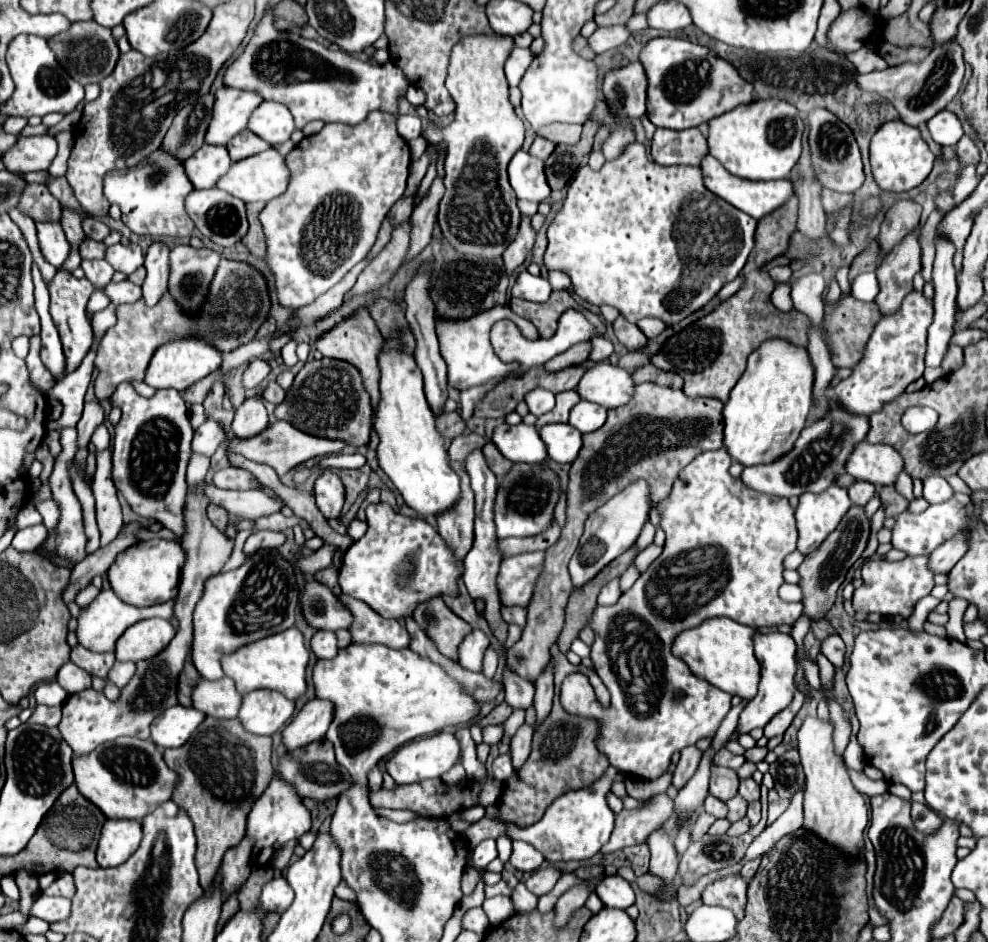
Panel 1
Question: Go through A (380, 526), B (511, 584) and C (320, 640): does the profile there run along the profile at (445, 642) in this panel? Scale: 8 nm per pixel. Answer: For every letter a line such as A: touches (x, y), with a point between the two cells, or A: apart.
A: touches (427, 599)
B: apart
C: apart

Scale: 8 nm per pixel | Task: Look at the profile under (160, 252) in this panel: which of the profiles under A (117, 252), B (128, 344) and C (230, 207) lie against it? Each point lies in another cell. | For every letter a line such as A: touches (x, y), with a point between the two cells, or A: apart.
A: touches (144, 257)
B: touches (156, 303)
C: apart

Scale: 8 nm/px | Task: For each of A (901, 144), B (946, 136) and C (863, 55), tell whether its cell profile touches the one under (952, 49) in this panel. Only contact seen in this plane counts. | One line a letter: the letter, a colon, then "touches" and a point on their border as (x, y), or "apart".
A: touches (907, 123)
B: touches (935, 114)
C: touches (873, 70)

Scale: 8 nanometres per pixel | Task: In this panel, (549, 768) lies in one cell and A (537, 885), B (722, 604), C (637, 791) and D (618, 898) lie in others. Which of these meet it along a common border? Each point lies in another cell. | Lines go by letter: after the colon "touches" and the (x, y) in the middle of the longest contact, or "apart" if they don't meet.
A: apart
B: touches (594, 735)
C: apart
D: apart

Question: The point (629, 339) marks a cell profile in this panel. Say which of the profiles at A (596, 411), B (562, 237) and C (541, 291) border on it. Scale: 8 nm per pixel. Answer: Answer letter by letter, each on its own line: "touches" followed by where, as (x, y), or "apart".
A: apart
B: touches (627, 319)
C: apart

